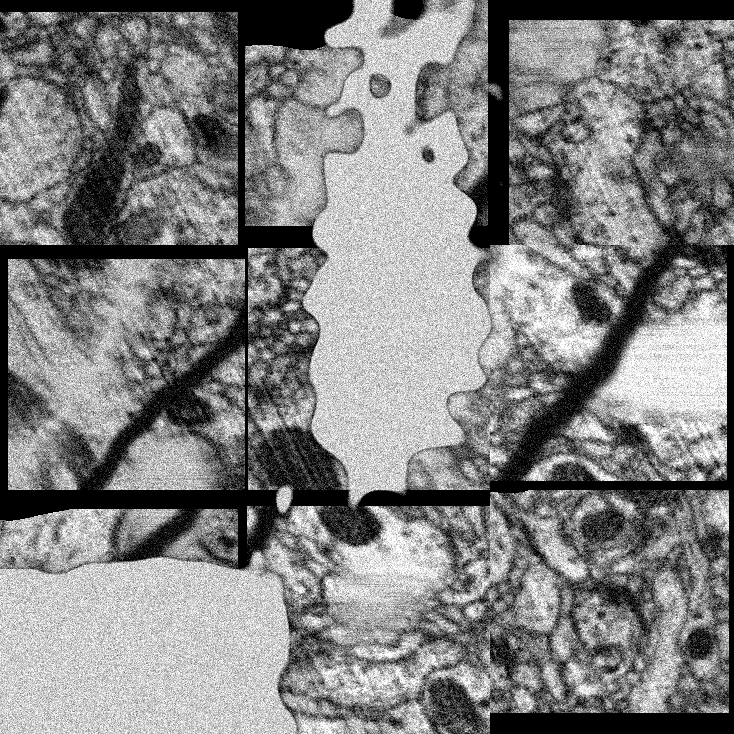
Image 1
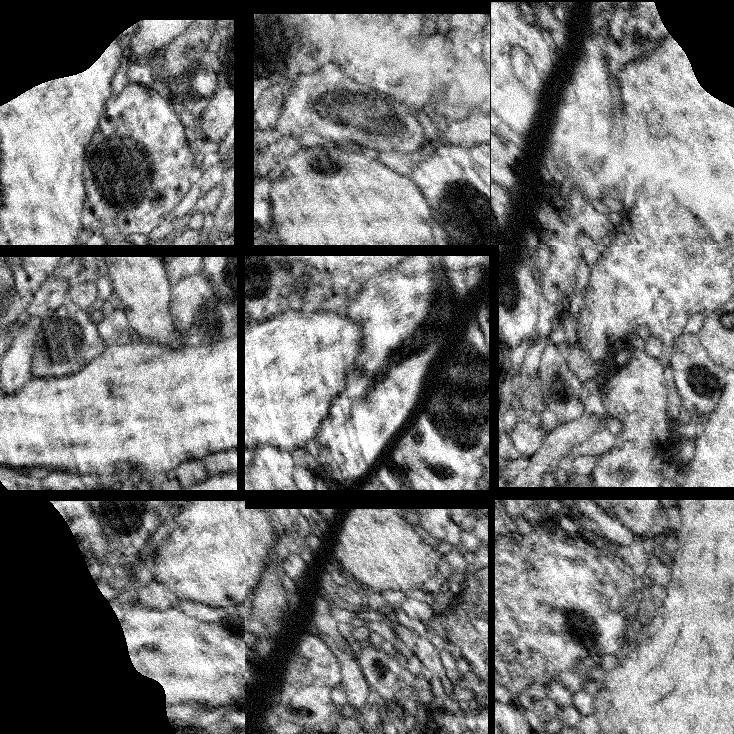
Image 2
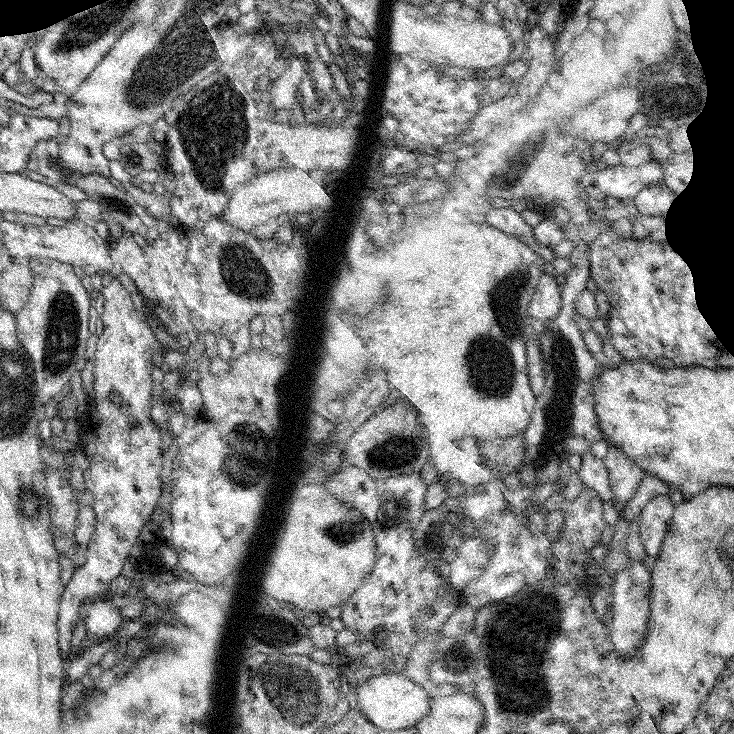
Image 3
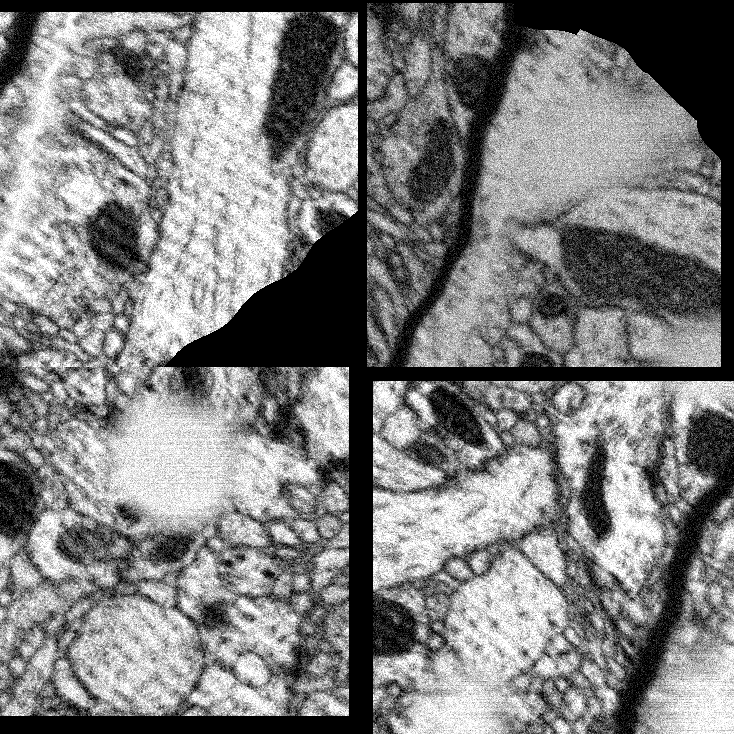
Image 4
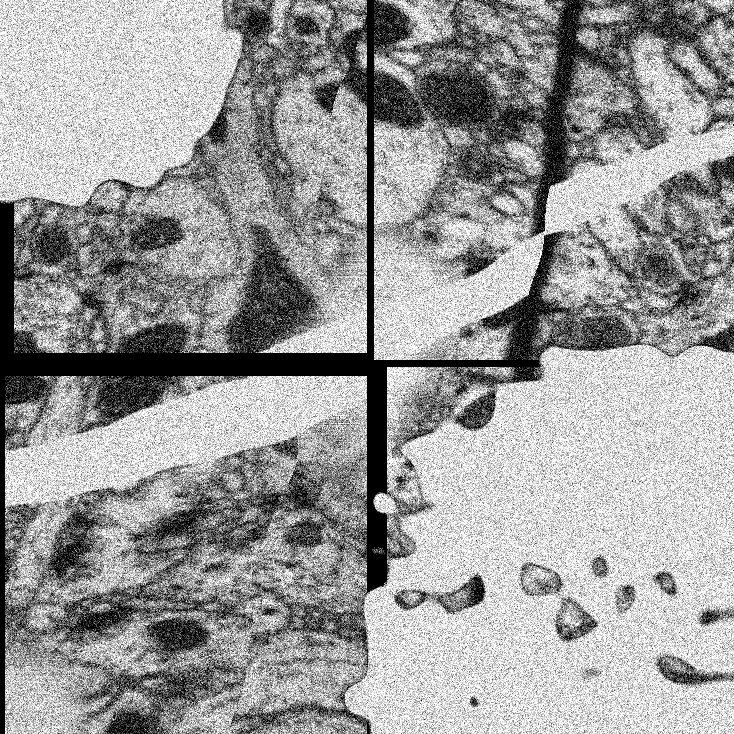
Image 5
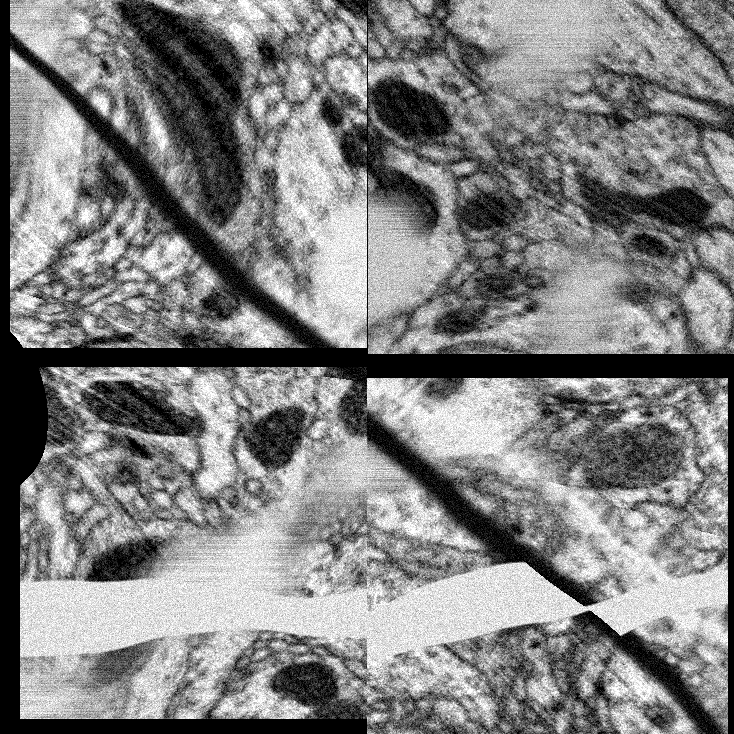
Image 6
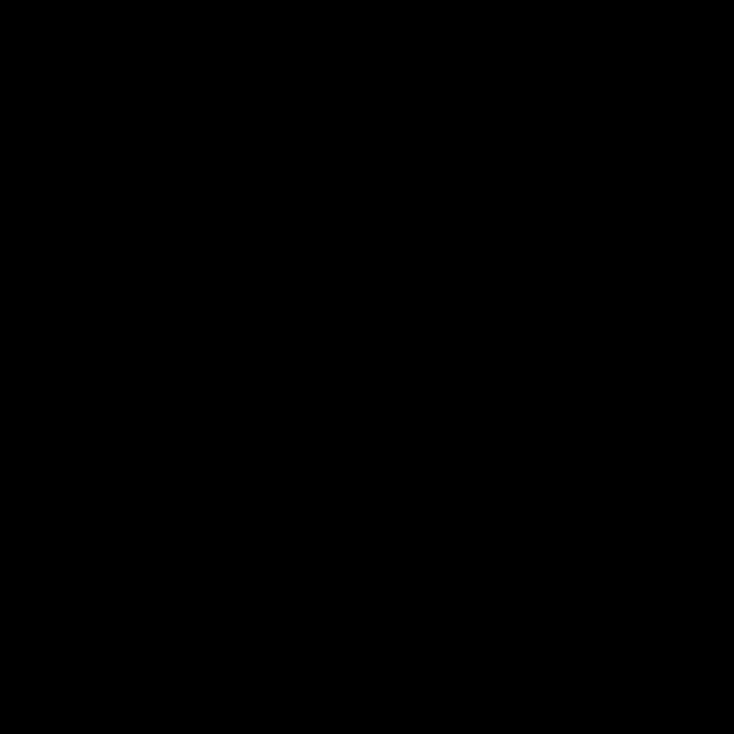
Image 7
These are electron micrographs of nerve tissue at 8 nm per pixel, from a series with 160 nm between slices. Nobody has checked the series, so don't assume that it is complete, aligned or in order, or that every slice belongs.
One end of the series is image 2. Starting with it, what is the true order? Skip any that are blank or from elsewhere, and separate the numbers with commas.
2, 4, 1, 3, 6, 5

